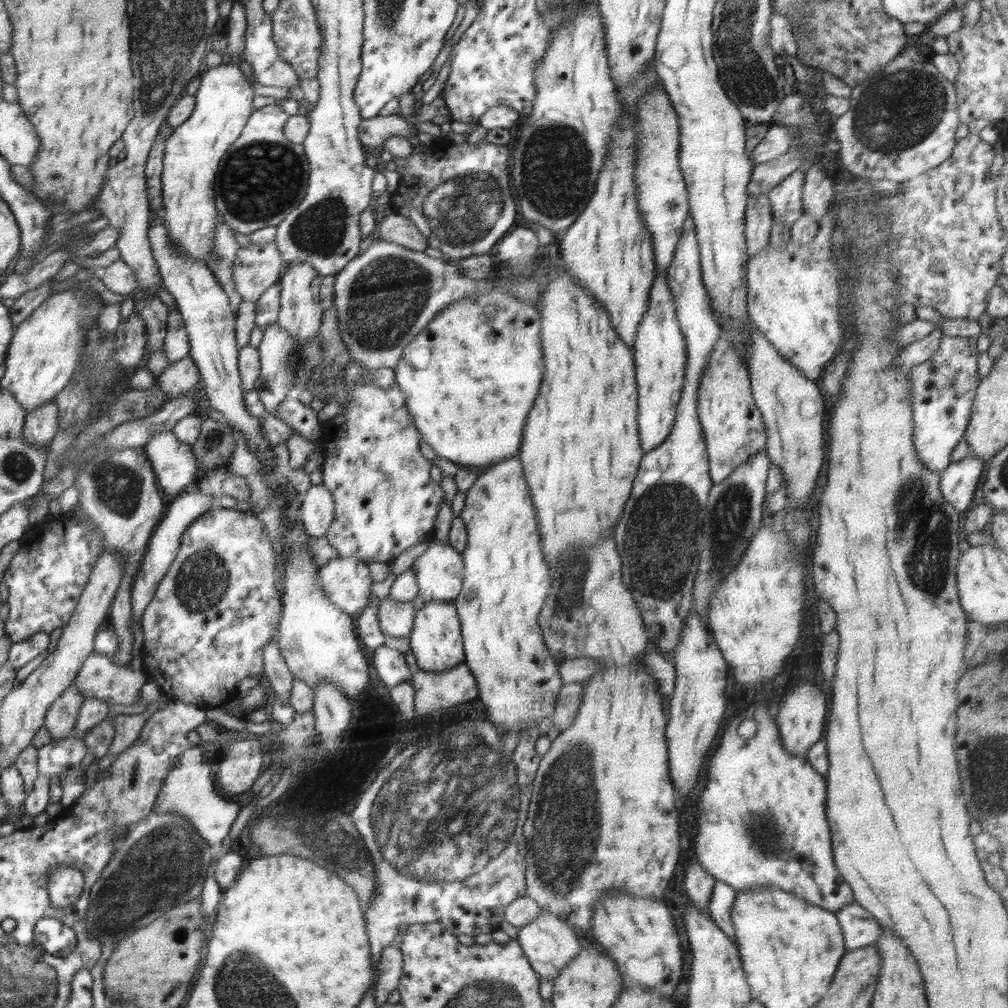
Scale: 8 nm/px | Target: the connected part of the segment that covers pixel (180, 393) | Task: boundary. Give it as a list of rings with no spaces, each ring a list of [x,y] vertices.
[[[190,356],[172,363],[157,378],[157,386],[170,399],[186,397],[201,380],[199,370]]]

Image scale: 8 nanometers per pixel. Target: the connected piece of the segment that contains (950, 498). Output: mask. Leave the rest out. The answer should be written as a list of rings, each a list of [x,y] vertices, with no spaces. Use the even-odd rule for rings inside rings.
[[[966,457],[958,462],[951,462],[940,475],[939,488],[942,496],[956,510],[968,511],[982,470],[984,470],[984,464],[978,458]]]

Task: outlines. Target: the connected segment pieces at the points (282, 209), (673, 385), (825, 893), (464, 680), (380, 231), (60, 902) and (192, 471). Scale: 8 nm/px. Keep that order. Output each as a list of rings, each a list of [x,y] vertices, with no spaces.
[[[276,103],[255,109],[242,128],[238,140],[221,158],[214,178],[214,202],[218,215],[224,217],[224,222],[237,232],[248,235],[265,226],[278,226],[307,193],[310,167],[303,146],[290,142],[283,134],[288,117],[290,115]]]
[[[667,271],[656,272],[648,305],[642,320],[636,329],[633,357],[635,360],[635,377],[637,382],[638,408],[637,424],[639,439],[644,454],[657,448],[673,428],[678,402],[684,387],[686,368],[686,337],[680,331],[676,319],[674,295],[668,287]]]
[[[760,702],[760,726],[754,734],[754,742],[752,738],[744,738],[738,734],[738,727],[740,723],[746,718],[744,710],[740,714],[736,714],[734,718],[726,722],[726,726],[722,728],[722,736],[720,736],[720,742],[716,746],[716,752],[710,756],[708,760],[708,768],[706,768],[706,784],[704,788],[696,794],[696,800],[694,800],[694,820],[696,820],[696,828],[698,828],[698,834],[696,834],[696,856],[697,862],[706,870],[706,873],[710,874],[715,880],[724,882],[729,886],[732,886],[737,891],[749,890],[750,888],[780,888],[785,892],[790,892],[803,900],[806,900],[810,905],[814,907],[824,908],[836,912],[841,910],[849,904],[855,903],[852,890],[850,886],[841,878],[840,872],[836,869],[833,850],[831,847],[831,832],[826,816],[826,801],[827,801],[827,776],[820,775],[814,767],[810,766],[805,755],[794,755],[789,753],[782,744],[779,728],[777,723],[774,724],[774,720],[770,718],[770,712],[768,712],[768,704]]]
[[[466,662],[454,666],[451,670],[442,672],[416,670],[411,677],[412,686],[416,700],[416,714],[430,714],[436,710],[444,710],[448,706],[456,706],[466,702],[473,701],[478,695],[478,687],[476,687],[476,677],[467,667]]]
[[[396,212],[386,215],[376,228],[376,237],[382,240],[396,242],[413,251],[424,251],[429,246],[429,241],[417,226],[405,216]]]
[[[53,869],[49,881],[51,906],[55,910],[69,908],[84,892],[84,878],[78,869]]]
[[[160,432],[143,448],[157,483],[173,497],[191,489],[200,475],[190,444],[182,444],[172,432]]]

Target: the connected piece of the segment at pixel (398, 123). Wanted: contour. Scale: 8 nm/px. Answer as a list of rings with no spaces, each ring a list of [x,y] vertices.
[[[392,114],[388,116],[376,116],[362,119],[358,125],[358,136],[364,148],[384,148],[384,141],[392,135],[402,135],[402,137],[412,140],[413,143],[417,142],[417,129],[414,124],[411,124],[406,119]]]

